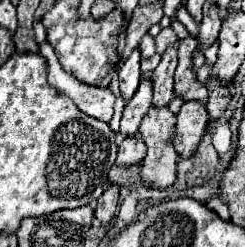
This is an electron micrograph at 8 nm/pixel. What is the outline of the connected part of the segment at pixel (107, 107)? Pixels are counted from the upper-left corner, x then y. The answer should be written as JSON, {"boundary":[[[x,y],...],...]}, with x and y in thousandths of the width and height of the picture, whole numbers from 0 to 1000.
{"boundary":[[[176,174],[159,190],[167,223],[184,223],[200,287],[192,287],[192,320],[200,344],[224,352],[233,368],[249,368],[257,385],[282,385],[282,401],[298,401],[298,417],[314,425],[322,449],[339,449],[363,474],[388,474],[404,490],[445,498],[461,474],[461,417],[469,417],[469,385],[429,360],[429,352],[371,352],[347,344],[331,328],[314,328],[306,312],[290,312],[282,296],[265,296],[233,247],[233,231],[216,223],[216,198],[200,174]]]}

